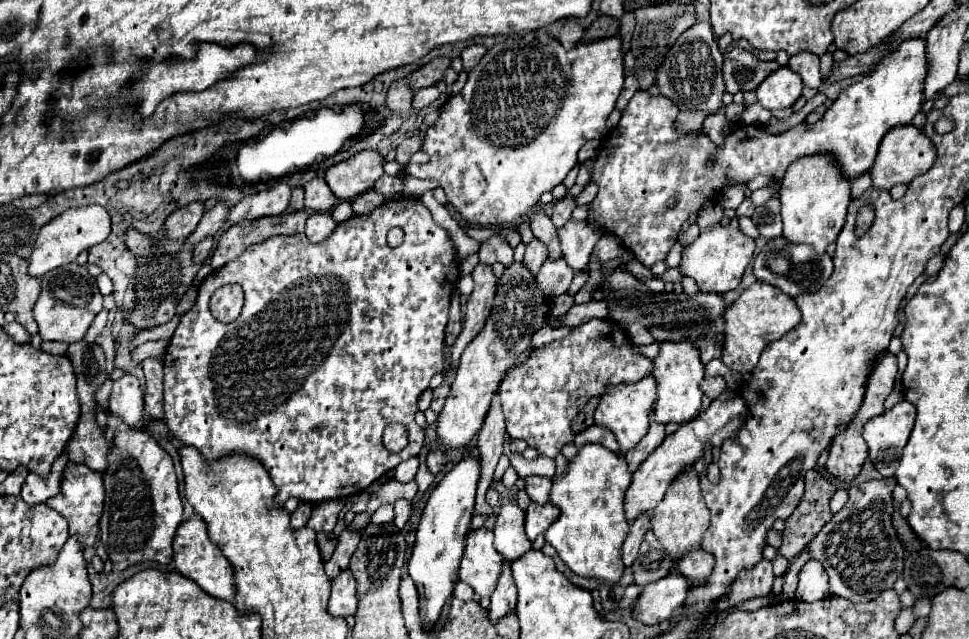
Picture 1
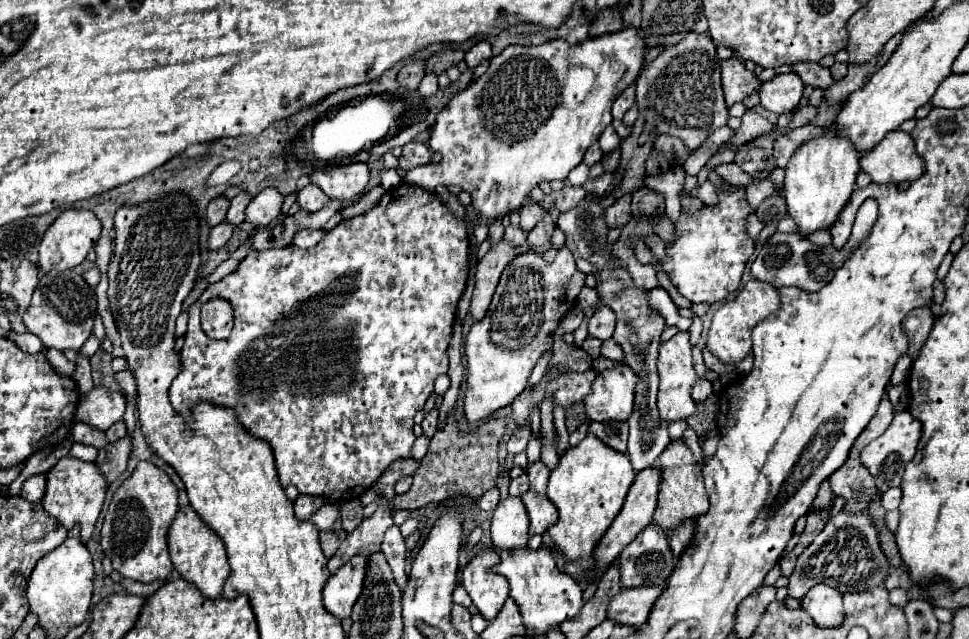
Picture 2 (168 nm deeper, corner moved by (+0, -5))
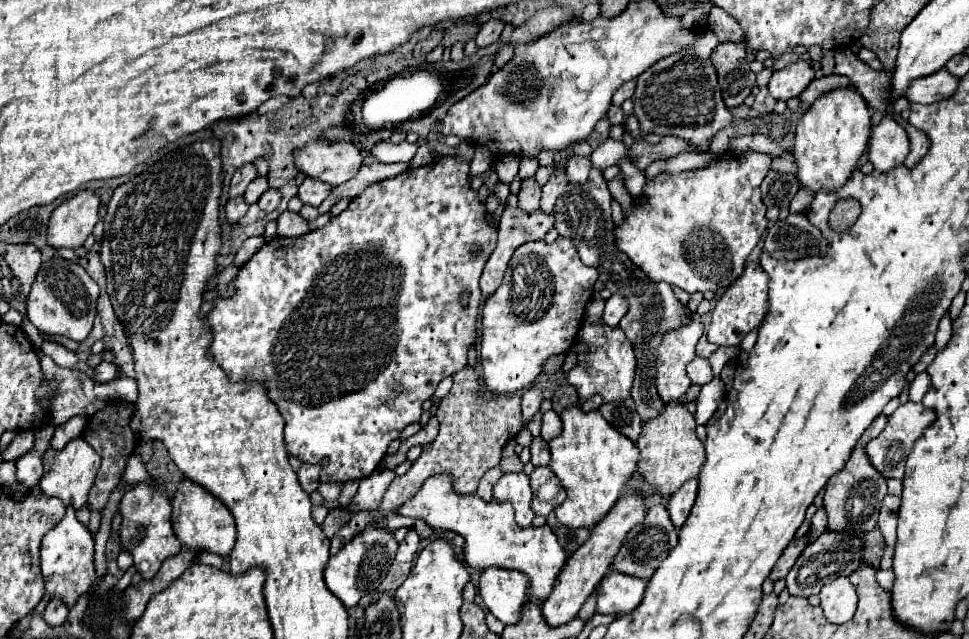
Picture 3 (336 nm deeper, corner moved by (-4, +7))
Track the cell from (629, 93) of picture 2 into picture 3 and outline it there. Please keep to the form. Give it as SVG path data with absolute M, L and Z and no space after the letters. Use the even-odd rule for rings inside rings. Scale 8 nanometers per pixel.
M632 80L632 82L626 82L624 86L620 86L620 88L616 90L616 94L612 96L612 104L614 104L614 106L622 106L622 102L624 102L624 100L632 98L632 92L634 92L634 88L636 88L636 80Z

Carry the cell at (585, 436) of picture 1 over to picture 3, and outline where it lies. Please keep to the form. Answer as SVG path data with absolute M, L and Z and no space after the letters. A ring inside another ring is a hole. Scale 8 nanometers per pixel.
M630 396L622 398L622 400L614 400L614 402L604 402L600 406L600 412L606 418L606 422L612 424L618 432L628 436L632 442L638 440L640 430L642 430L642 420L640 420Z

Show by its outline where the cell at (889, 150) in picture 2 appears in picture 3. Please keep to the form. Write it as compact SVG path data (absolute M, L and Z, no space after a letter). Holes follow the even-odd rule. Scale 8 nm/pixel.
M882 118L880 124L872 126L868 142L868 160L878 172L888 172L904 162L910 152L908 134L902 124L892 118Z

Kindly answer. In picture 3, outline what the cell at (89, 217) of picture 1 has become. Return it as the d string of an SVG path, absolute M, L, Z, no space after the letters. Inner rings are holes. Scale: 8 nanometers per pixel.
M92 188L76 192L54 208L48 222L48 244L58 248L80 248L98 222L100 198Z

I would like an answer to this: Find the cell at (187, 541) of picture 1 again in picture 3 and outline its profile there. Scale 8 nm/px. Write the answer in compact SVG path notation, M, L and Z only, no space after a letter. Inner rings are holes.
M182 478L174 498L172 498L172 526L174 532L178 536L178 540L182 542L182 546L186 548L200 548L218 556L230 556L232 548L234 548L234 540L236 540L236 528L234 528L234 518L230 514L230 510L226 508L226 504L222 504L222 500L218 500L214 494L206 492L206 488L202 488L200 484Z

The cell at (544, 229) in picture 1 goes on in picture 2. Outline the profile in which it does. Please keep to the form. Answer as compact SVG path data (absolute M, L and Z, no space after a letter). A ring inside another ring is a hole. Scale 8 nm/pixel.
M528 200L528 204L524 204L524 208L520 208L520 218L522 218L520 228L524 232L530 232L544 216L546 216L546 210L540 204Z

